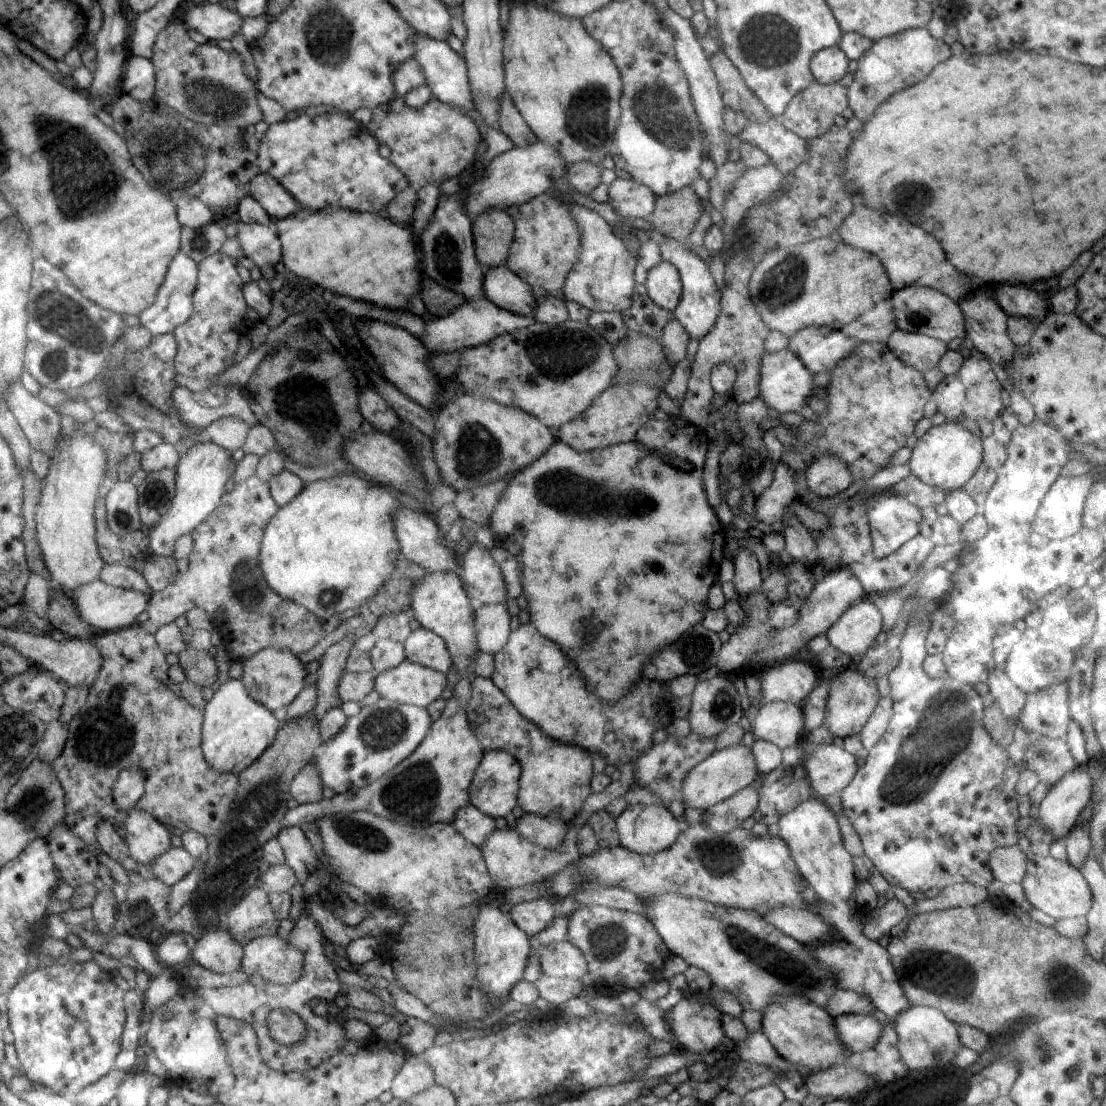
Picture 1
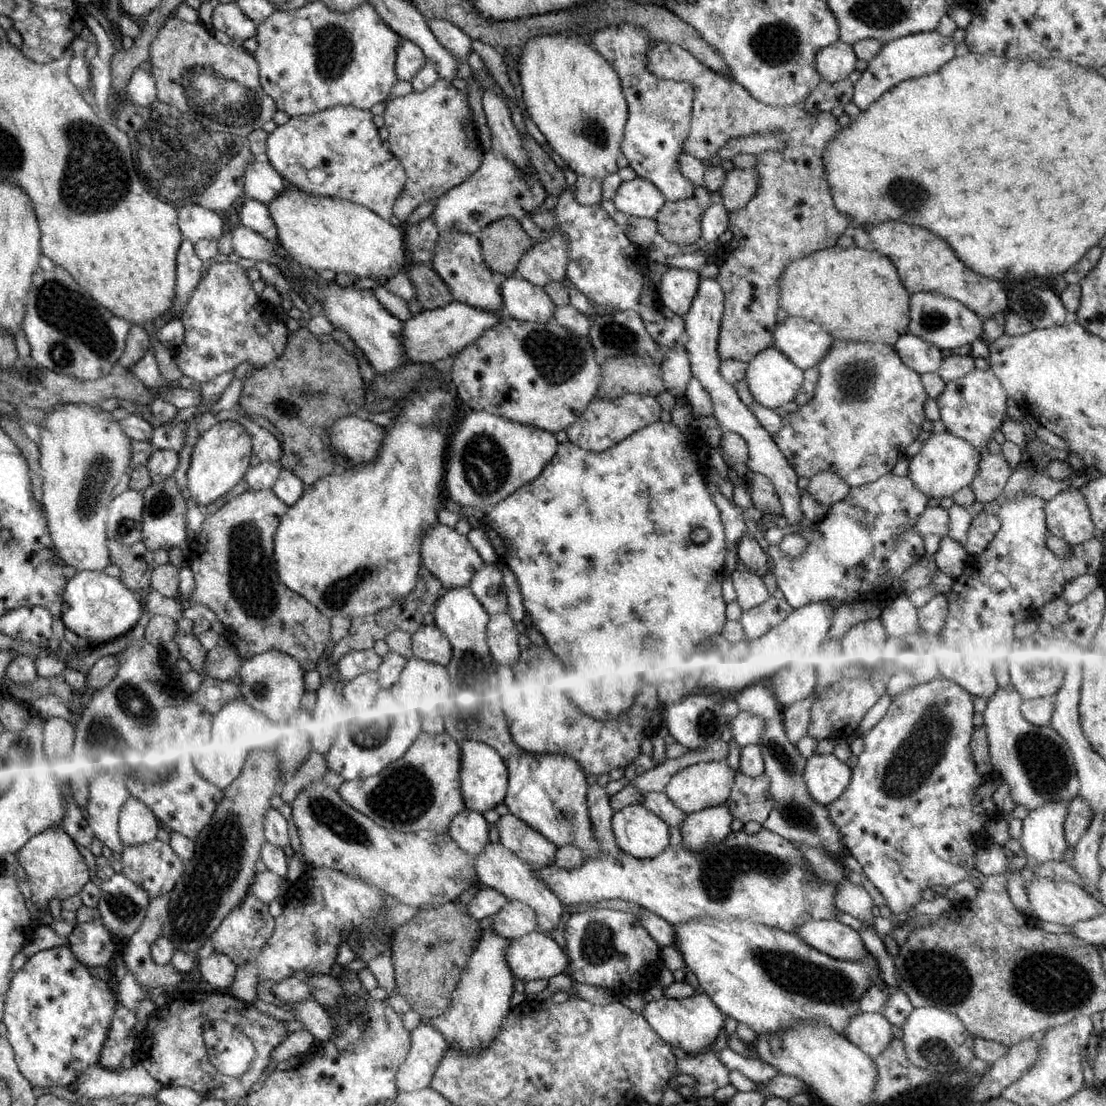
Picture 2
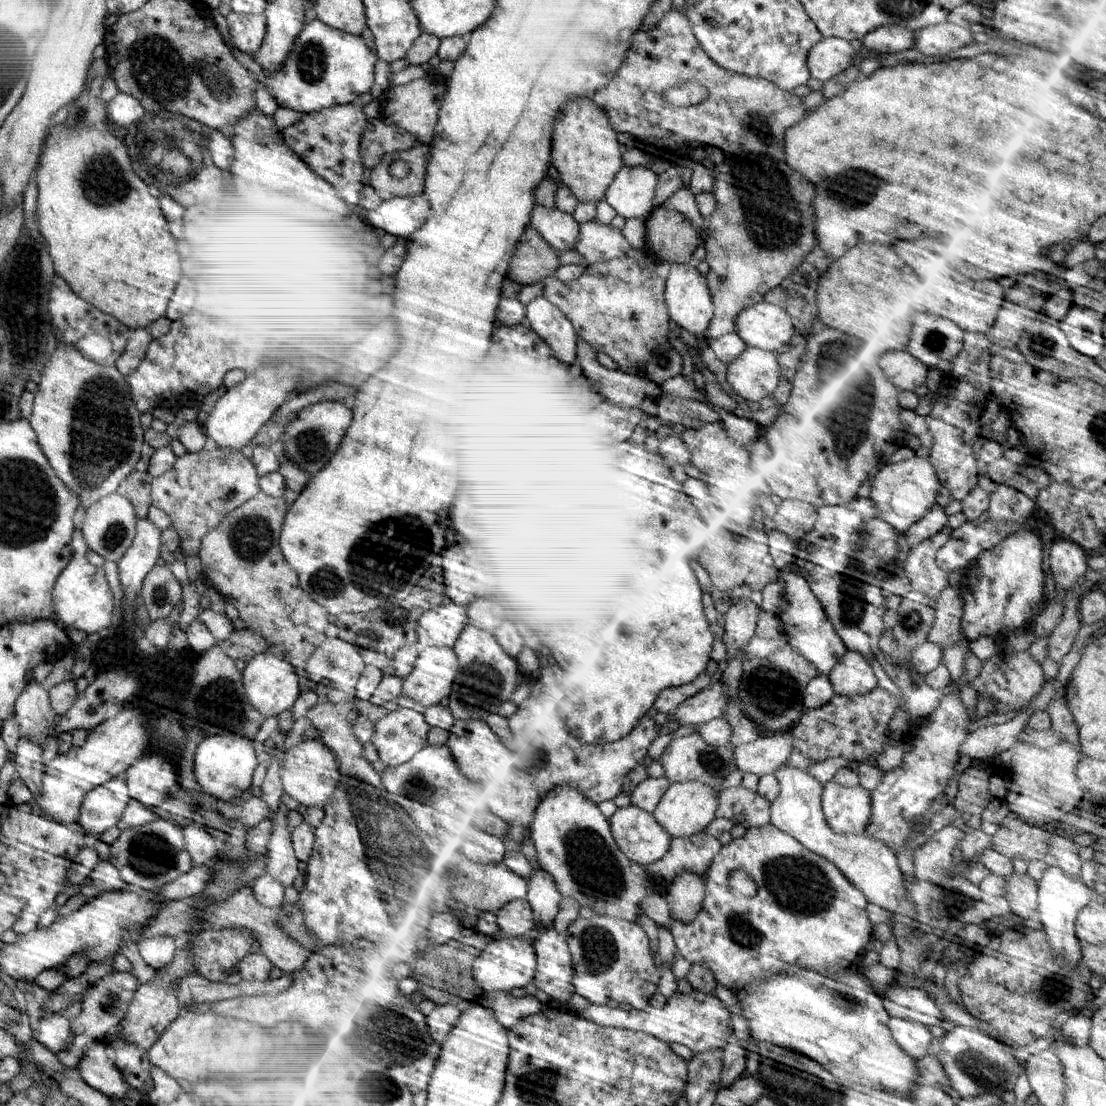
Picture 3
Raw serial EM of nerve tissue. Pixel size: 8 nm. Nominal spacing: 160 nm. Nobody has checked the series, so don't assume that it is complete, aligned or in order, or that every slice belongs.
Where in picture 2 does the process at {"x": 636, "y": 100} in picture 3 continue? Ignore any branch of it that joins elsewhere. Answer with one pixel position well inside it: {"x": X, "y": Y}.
{"x": 790, "y": 214}

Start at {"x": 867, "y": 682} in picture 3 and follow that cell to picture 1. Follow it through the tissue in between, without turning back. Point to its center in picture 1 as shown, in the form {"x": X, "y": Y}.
{"x": 852, "y": 633}

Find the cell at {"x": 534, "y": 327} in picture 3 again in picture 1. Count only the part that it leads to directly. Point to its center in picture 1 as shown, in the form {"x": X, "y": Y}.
{"x": 504, "y": 289}

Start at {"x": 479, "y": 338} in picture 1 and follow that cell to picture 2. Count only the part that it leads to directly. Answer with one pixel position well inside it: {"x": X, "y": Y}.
{"x": 431, "y": 335}

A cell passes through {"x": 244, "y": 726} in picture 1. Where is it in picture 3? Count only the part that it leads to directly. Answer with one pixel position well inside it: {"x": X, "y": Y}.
{"x": 225, "y": 765}

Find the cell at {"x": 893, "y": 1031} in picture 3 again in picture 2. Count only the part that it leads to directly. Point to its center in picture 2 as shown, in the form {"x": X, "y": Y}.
{"x": 868, "y": 1033}

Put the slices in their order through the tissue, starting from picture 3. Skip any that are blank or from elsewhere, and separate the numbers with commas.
3, 2, 1

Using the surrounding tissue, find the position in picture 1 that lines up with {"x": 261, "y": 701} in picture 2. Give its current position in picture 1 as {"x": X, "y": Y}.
{"x": 253, "y": 701}

